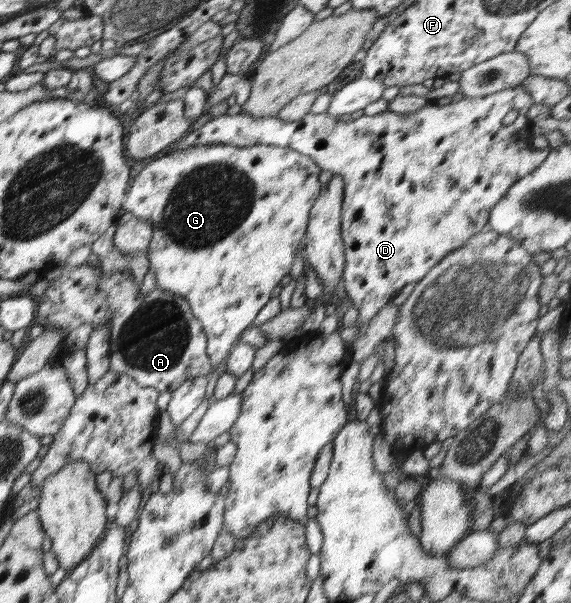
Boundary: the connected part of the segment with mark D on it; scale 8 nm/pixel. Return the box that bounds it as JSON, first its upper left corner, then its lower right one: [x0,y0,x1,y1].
[167,85,552,334]

